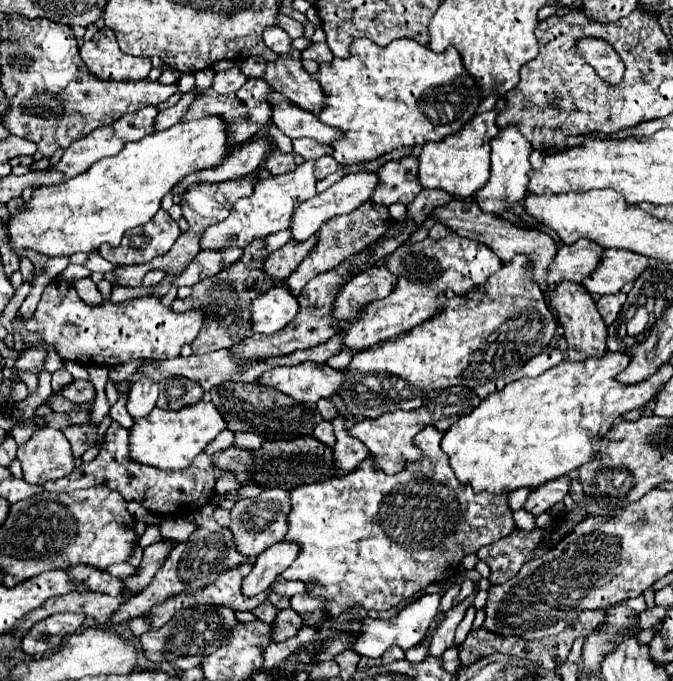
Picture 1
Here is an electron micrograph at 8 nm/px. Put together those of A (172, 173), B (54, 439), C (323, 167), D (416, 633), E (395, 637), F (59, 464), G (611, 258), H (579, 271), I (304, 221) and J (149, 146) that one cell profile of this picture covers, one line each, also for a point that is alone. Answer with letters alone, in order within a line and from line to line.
A J
B F
C
D E
G
H
I

